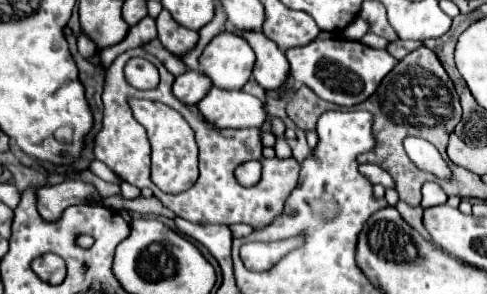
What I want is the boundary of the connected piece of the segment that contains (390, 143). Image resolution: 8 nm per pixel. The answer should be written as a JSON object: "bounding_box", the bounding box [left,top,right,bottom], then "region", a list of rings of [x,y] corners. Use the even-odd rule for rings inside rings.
{"bounding_box":[358,47,462,207],"region":[[[420,47],[414,53],[406,55],[380,83],[376,93],[362,103],[364,111],[370,111],[374,115],[372,133],[376,139],[376,147],[368,153],[358,155],[358,163],[374,163],[388,171],[392,179],[396,181],[396,191],[400,195],[400,201],[408,203],[410,207],[418,207],[420,203],[420,189],[426,181],[438,181],[436,177],[430,177],[430,173],[422,173],[414,163],[406,157],[402,141],[408,135],[422,137],[436,145],[440,155],[448,159],[446,145],[448,137],[458,125],[462,117],[462,107],[458,101],[458,93],[454,91],[454,85],[444,71],[438,57],[426,49]]]}

